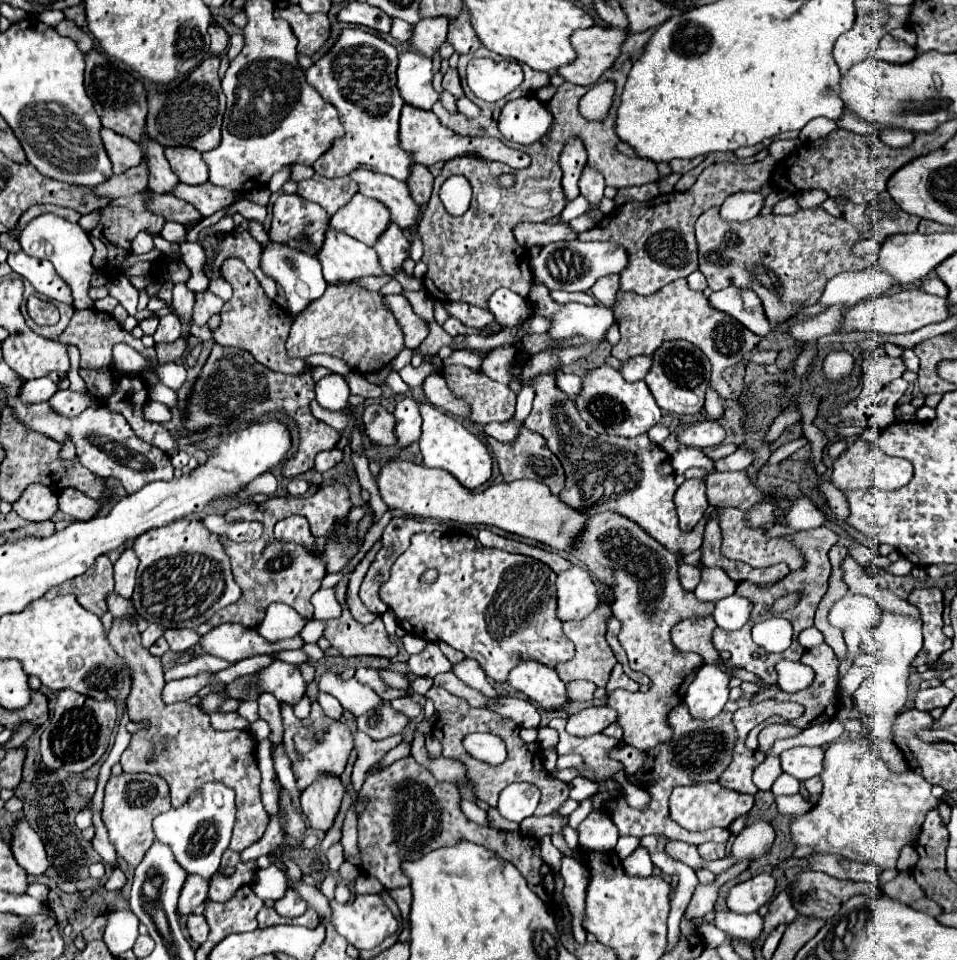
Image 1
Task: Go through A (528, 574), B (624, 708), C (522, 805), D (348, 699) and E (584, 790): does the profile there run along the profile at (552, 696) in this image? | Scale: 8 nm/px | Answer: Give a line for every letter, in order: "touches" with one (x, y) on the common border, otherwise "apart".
A: touches (531, 660)
B: apart
C: apart
D: apart
E: apart

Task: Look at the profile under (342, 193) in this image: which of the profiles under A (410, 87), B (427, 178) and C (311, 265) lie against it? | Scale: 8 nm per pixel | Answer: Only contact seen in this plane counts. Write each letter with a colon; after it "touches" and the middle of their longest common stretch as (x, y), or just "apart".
A: apart
B: apart
C: apart

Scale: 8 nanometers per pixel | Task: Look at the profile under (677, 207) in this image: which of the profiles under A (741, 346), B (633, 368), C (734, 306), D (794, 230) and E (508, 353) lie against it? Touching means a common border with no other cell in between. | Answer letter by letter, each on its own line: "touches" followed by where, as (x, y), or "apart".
A: touches (655, 291)
B: apart
C: apart
D: touches (695, 233)
E: apart

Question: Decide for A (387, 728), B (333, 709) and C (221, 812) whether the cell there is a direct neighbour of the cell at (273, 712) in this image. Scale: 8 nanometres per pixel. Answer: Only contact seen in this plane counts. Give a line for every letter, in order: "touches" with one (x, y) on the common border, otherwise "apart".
A: apart
B: apart
C: apart

